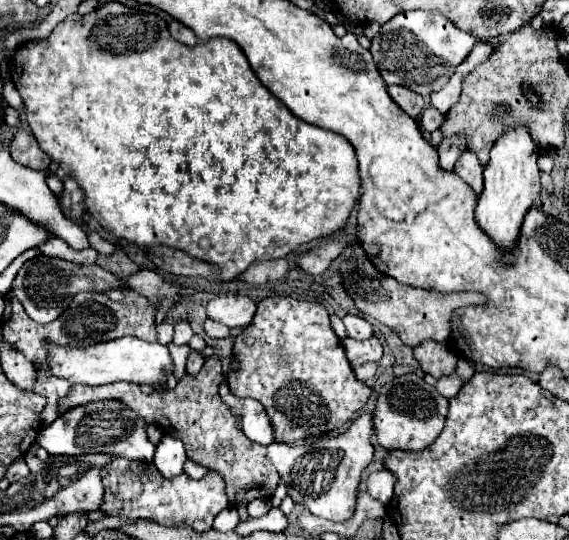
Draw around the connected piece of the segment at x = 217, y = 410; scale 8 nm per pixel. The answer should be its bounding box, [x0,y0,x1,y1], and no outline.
[60,355,280,505]

